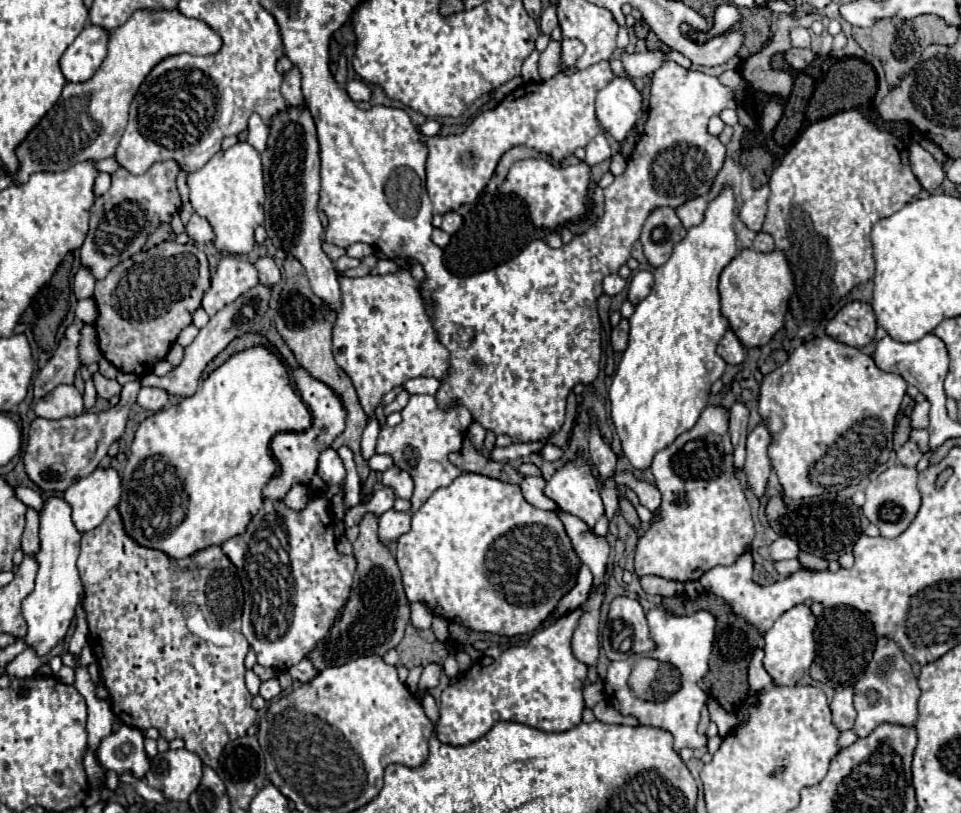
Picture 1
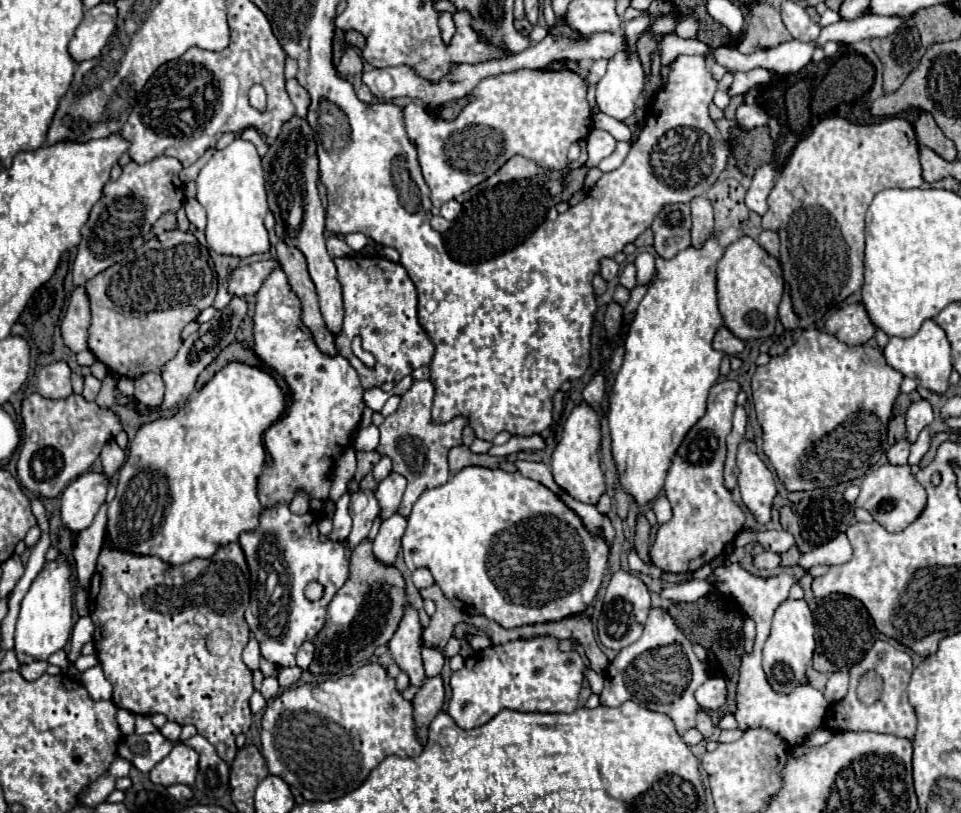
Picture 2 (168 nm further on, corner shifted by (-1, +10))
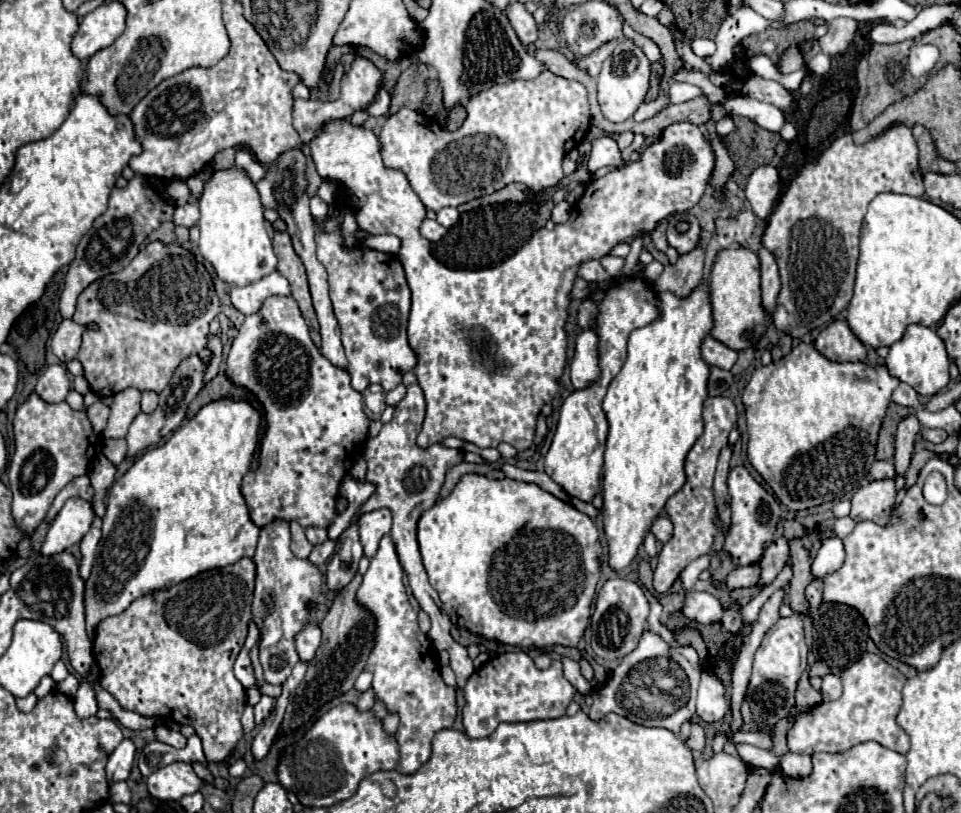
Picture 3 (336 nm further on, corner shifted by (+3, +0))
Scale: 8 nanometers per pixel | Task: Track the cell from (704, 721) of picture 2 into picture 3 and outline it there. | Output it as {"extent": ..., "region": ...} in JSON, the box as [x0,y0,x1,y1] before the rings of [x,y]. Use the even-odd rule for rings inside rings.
{"extent":[686,724,704,750],"region":[[[692,724],[692,732],[690,732],[690,738],[686,740],[688,748],[692,750],[704,750],[704,730],[698,726],[698,724]]]}

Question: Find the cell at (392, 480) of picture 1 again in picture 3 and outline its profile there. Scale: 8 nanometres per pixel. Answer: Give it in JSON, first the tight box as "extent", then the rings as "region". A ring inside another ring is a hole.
{"extent":[358,508,392,560],"region":[[[386,508],[362,514],[358,518],[358,532],[360,532],[360,542],[364,546],[366,558],[370,558],[370,560],[374,558],[374,554],[378,550],[378,542],[382,536],[386,536],[390,532],[390,526],[392,526],[392,514]]]}

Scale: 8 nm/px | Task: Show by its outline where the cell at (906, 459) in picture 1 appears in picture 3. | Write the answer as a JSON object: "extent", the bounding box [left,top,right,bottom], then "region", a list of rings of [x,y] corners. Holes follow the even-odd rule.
{"extent":[870,460,894,480],"region":[[[884,460],[884,462],[874,462],[874,466],[870,468],[870,480],[884,480],[884,478],[894,478],[894,464]]]}

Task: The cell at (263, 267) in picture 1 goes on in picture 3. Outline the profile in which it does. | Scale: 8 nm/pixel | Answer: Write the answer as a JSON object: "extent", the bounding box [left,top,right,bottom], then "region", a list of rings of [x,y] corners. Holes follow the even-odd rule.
{"extent":[226,296,370,528],"region":[[[270,296],[262,308],[256,314],[246,316],[244,324],[240,326],[226,358],[226,376],[230,382],[234,382],[234,386],[242,386],[254,394],[264,408],[266,418],[266,432],[260,442],[260,466],[250,472],[250,478],[244,478],[240,486],[252,522],[258,524],[258,528],[274,520],[294,520],[302,528],[328,528],[338,516],[338,488],[362,456],[370,426],[370,420],[364,412],[364,398],[350,386],[348,372],[336,368],[320,354],[316,344],[310,340],[308,326],[294,298]]]}

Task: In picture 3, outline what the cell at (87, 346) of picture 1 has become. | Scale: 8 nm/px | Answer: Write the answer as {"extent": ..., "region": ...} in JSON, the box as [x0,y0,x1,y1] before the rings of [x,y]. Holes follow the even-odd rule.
{"extent":[50,320,97,362],"region":[[[62,320],[62,324],[58,326],[56,334],[52,336],[50,340],[50,348],[52,352],[62,360],[62,362],[70,362],[72,358],[76,358],[78,350],[80,350],[80,338],[82,338],[82,332],[86,328],[97,329],[95,323],[91,323],[88,326],[80,326],[72,320]]]}

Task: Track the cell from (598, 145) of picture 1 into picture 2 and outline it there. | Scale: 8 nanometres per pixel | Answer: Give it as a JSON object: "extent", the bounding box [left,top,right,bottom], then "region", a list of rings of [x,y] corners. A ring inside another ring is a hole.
{"extent":[586,128,616,168],"region":[[[594,128],[586,136],[586,150],[588,150],[588,162],[586,162],[586,166],[588,168],[598,166],[602,158],[606,158],[606,156],[610,156],[614,152],[614,148],[616,148],[616,140],[608,132]]]}

